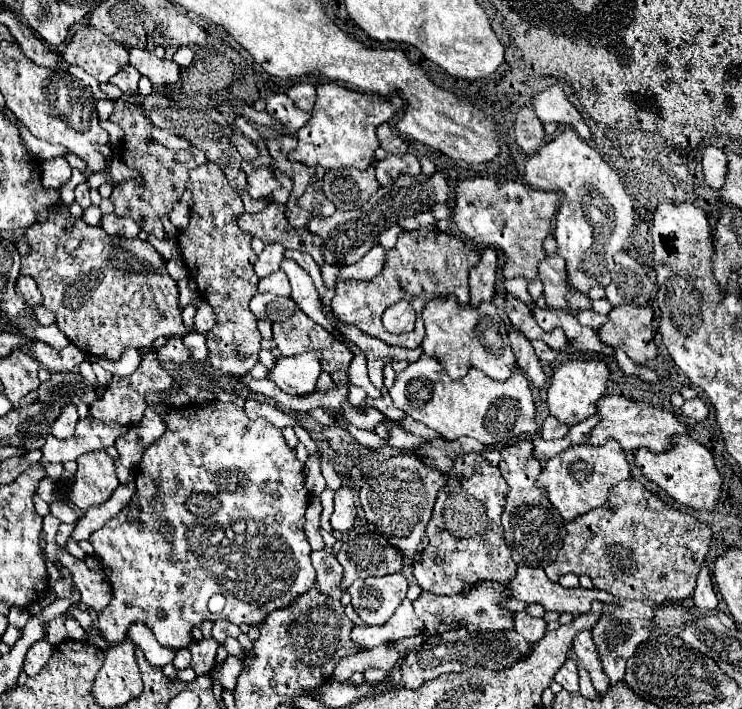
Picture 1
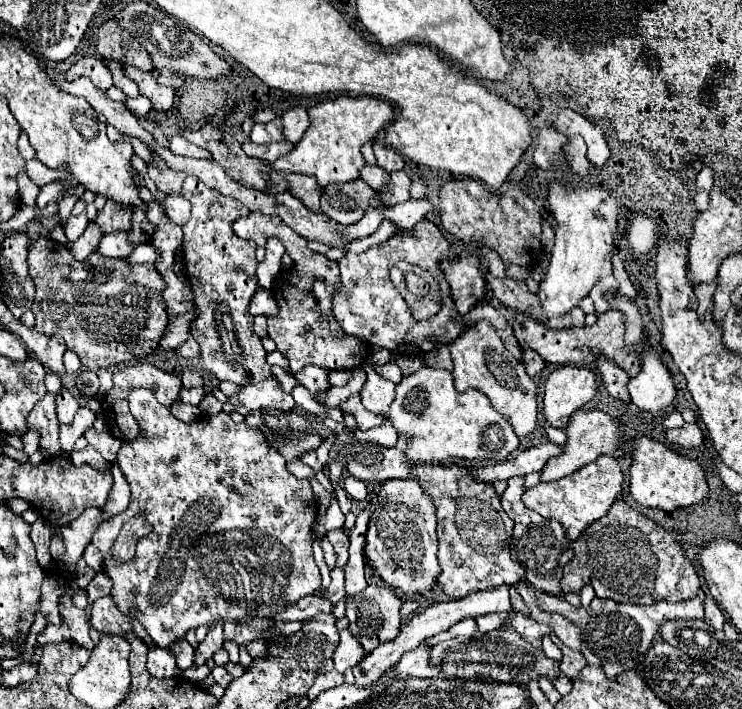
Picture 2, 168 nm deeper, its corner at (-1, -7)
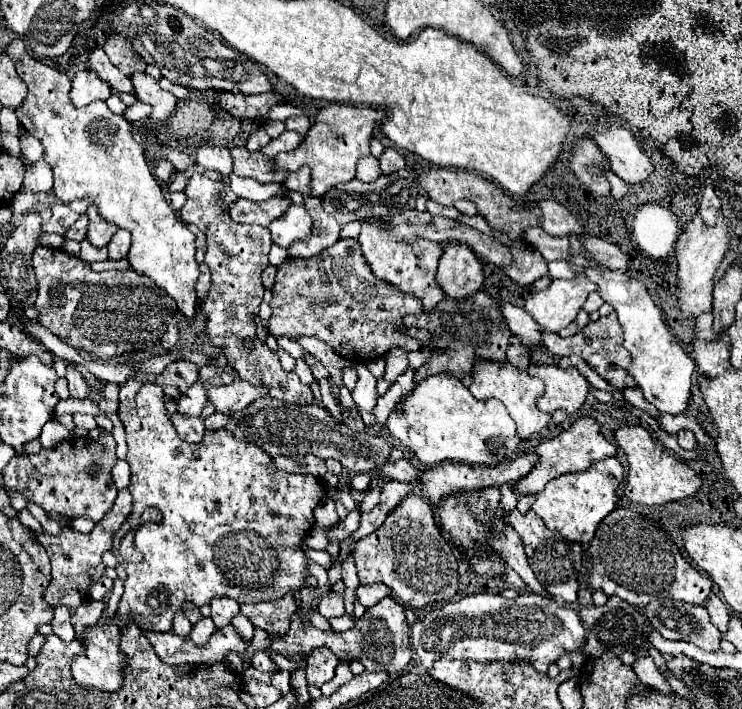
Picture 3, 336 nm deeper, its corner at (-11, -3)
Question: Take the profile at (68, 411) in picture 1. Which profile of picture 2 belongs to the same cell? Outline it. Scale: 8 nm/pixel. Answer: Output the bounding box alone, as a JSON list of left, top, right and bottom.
[56,386,80,424]

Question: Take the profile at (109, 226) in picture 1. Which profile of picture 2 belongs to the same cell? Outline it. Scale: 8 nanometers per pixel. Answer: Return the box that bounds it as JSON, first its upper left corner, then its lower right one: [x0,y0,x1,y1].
[98,232,134,258]

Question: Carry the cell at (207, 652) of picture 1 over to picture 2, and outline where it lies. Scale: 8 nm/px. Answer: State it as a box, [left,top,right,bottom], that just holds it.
[194,620,224,664]

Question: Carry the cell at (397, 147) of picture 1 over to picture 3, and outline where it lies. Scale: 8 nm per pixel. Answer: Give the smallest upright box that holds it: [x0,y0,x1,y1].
[378,148,406,174]

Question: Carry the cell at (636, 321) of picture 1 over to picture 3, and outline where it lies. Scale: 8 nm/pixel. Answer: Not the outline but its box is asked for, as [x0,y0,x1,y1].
[542,312,636,390]

